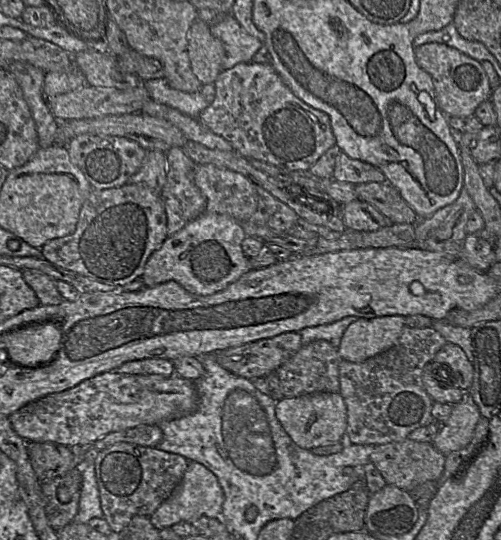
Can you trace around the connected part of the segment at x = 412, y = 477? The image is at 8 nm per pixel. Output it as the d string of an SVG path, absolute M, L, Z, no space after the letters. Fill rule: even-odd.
M408 438L374 446L370 461L379 470L386 483L407 492L428 481L438 480L444 470L445 455L431 442L417 442Z

